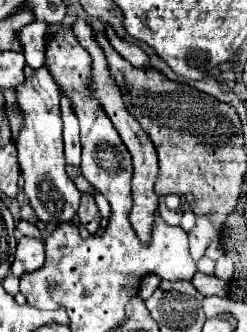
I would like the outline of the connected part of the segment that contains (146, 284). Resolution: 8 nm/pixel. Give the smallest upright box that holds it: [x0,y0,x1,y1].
[138,274,161,299]

